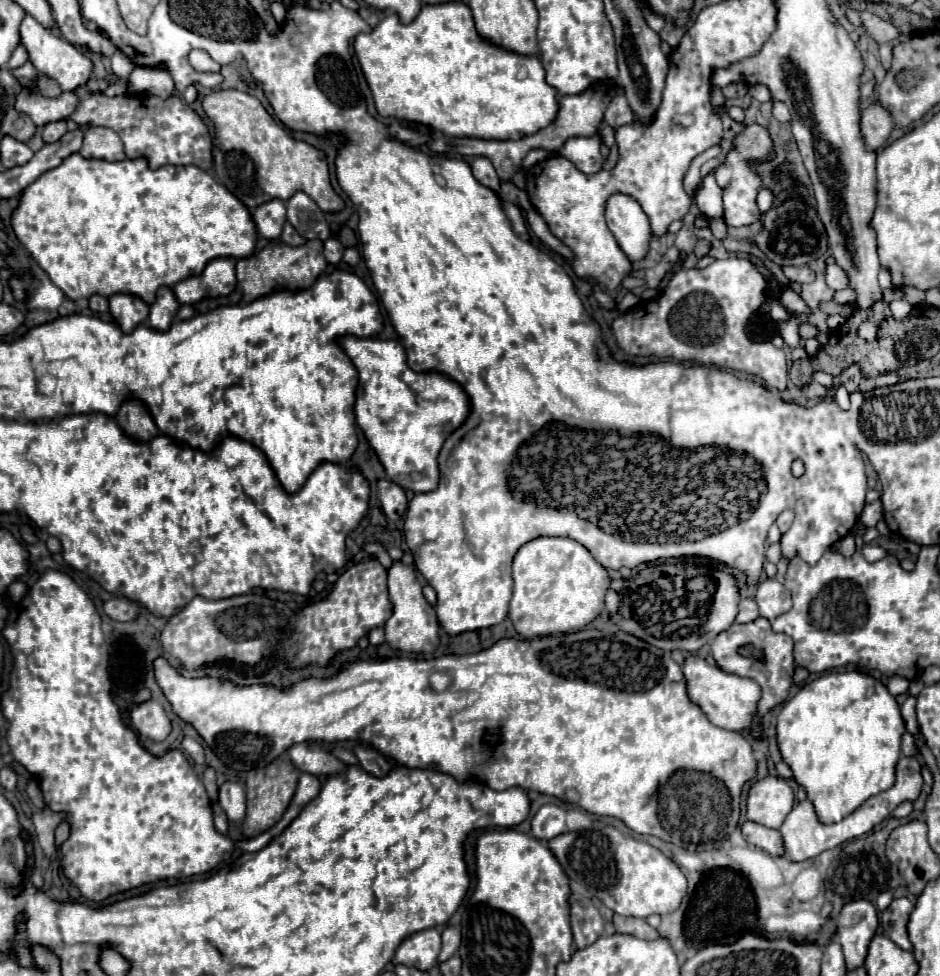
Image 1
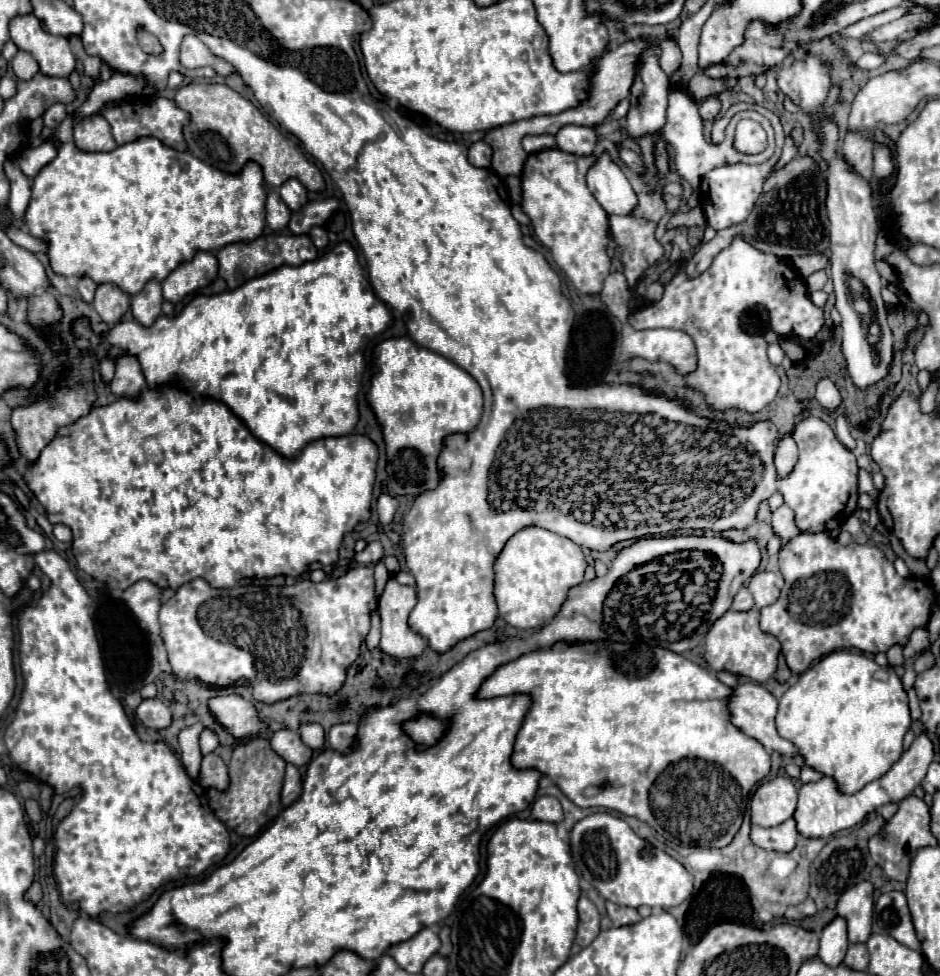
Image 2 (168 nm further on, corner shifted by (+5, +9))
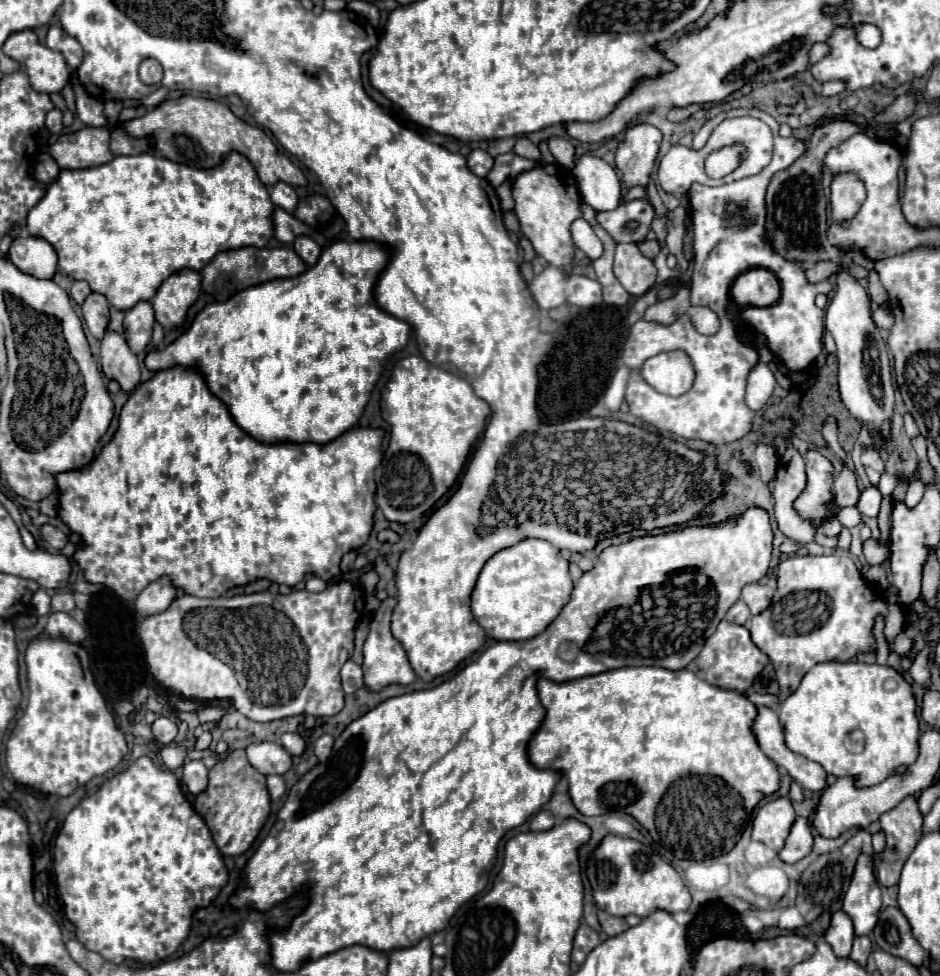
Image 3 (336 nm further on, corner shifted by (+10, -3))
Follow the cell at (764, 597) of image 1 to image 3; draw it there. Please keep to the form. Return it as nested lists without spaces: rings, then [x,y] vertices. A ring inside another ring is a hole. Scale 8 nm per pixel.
[[[746,584],[742,588],[742,600],[750,608],[752,614],[760,614],[770,606],[770,600],[774,596],[774,590],[766,584]]]

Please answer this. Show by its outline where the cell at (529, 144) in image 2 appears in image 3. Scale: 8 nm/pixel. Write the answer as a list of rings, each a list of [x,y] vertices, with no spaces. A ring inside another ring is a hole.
[[[522,136],[522,138],[518,138],[518,140],[516,140],[514,152],[516,152],[518,156],[528,158],[528,160],[534,160],[534,162],[538,162],[538,160],[540,160],[540,150],[538,150],[538,146],[536,146],[536,144],[532,144],[526,136]]]

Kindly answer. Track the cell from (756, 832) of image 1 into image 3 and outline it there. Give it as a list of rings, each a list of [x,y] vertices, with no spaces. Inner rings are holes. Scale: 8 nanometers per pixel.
[[[800,816],[800,818],[796,818],[796,822],[790,830],[790,836],[786,838],[786,844],[784,844],[782,852],[778,852],[778,856],[780,856],[780,860],[794,864],[810,854],[812,844],[814,844],[814,834],[812,834],[810,820]]]

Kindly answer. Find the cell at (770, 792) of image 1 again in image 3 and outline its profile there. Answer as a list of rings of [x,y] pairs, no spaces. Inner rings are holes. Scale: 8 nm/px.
[[[776,798],[758,808],[752,824],[752,840],[760,840],[774,852],[780,852],[794,824],[796,814],[790,798]]]

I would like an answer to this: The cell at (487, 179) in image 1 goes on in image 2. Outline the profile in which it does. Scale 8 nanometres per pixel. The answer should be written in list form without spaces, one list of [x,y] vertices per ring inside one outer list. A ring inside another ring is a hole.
[[[479,140],[469,148],[469,162],[477,168],[489,168],[491,166],[491,148]]]

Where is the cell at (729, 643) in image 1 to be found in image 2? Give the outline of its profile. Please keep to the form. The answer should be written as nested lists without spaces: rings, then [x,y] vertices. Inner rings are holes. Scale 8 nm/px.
[[[753,608],[749,612],[735,612],[727,610],[707,632],[705,638],[705,658],[715,670],[729,670],[745,676],[749,680],[757,680],[765,684],[769,678],[775,676],[777,658],[781,652],[781,644],[775,636],[763,632],[759,628],[759,610]]]

